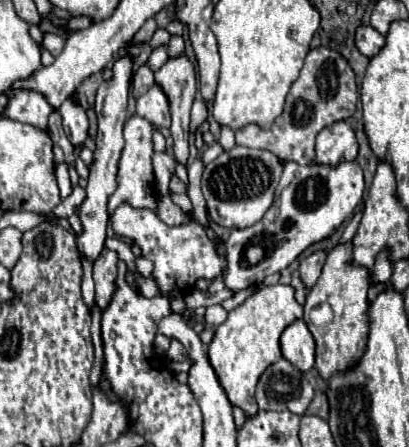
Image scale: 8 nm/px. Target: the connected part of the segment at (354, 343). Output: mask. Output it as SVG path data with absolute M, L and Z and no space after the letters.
M351 243L337 245L329 251L327 261L323 265L323 273L313 289L307 293L305 303L305 321L309 323L309 311L319 303L329 303L333 309L333 321L325 327L317 327L309 323L309 331L317 343L317 359L315 369L323 381L335 377L335 373L343 373L343 369L351 369L359 357L363 357L363 345L367 345L367 289L369 289L369 273L365 267L357 267L351 263Z

